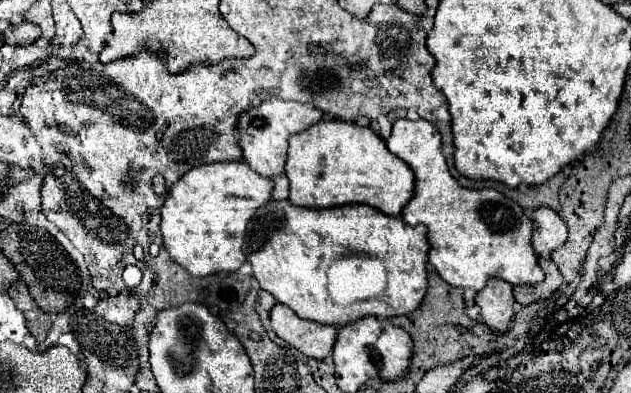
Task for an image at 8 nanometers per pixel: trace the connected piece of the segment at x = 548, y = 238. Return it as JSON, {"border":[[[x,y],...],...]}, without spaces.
{"border":[[[537,208],[533,212],[533,248],[545,256],[557,250],[567,240],[567,224],[551,208]]]}

